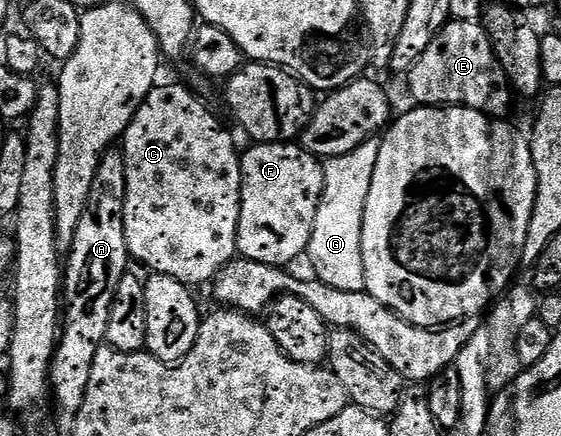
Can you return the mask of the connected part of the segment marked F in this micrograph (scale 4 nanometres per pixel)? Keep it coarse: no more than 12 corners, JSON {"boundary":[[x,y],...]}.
{"boundary":[[299,143],[241,157],[240,258],[307,253],[323,161]]}

